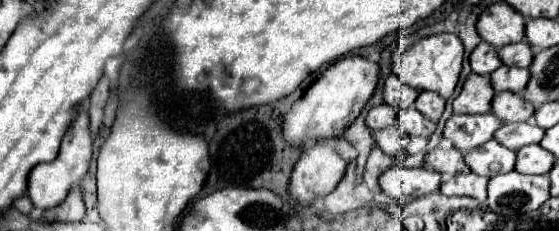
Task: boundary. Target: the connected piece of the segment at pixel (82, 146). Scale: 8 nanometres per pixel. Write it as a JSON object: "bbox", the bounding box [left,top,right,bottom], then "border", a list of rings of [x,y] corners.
{"bbox":[28,106,92,208],"border":[[[86,106],[76,108],[76,118],[70,124],[70,128],[66,130],[66,136],[62,140],[60,146],[60,154],[56,156],[54,162],[50,164],[38,164],[30,170],[28,174],[28,198],[32,200],[34,208],[52,208],[54,204],[60,204],[68,190],[78,184],[78,180],[88,172],[90,166],[90,158],[92,158],[92,132],[90,132],[90,116],[86,112]]]}

